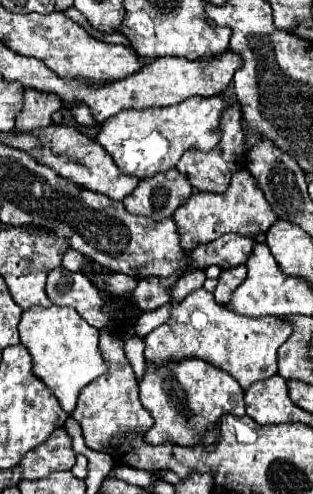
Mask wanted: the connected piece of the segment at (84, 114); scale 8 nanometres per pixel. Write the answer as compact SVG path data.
M78 106L78 108L74 108L72 114L74 114L74 118L76 118L80 124L86 124L86 126L94 126L94 124L96 124L94 118L92 118L92 114L90 114L90 110L88 110L86 106Z

